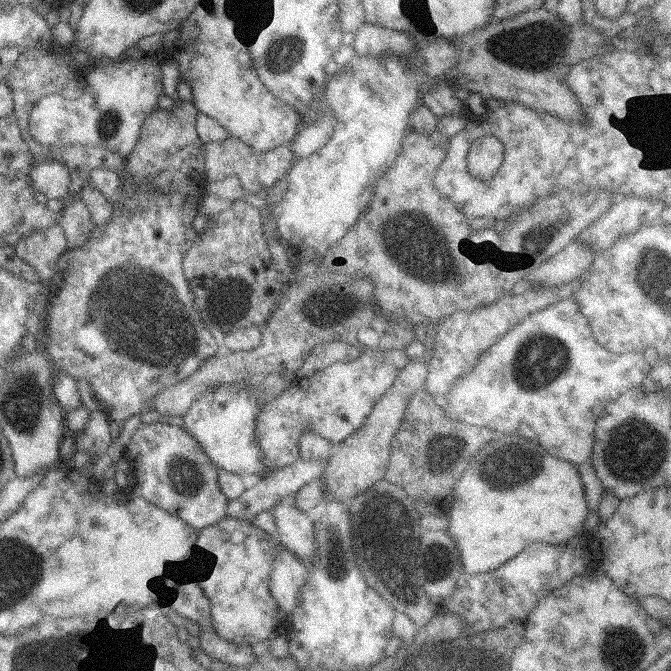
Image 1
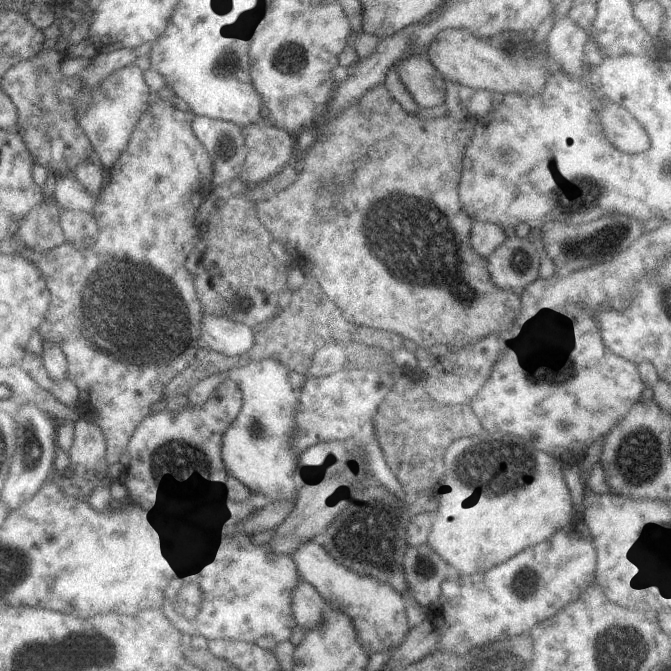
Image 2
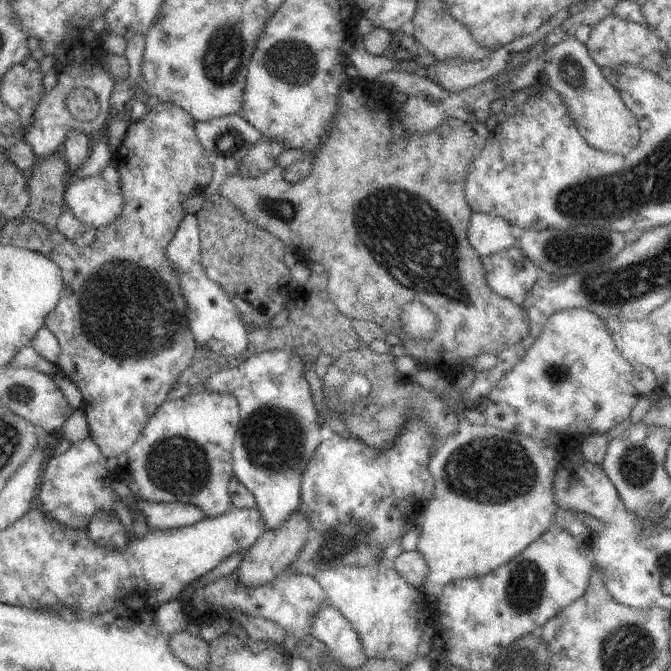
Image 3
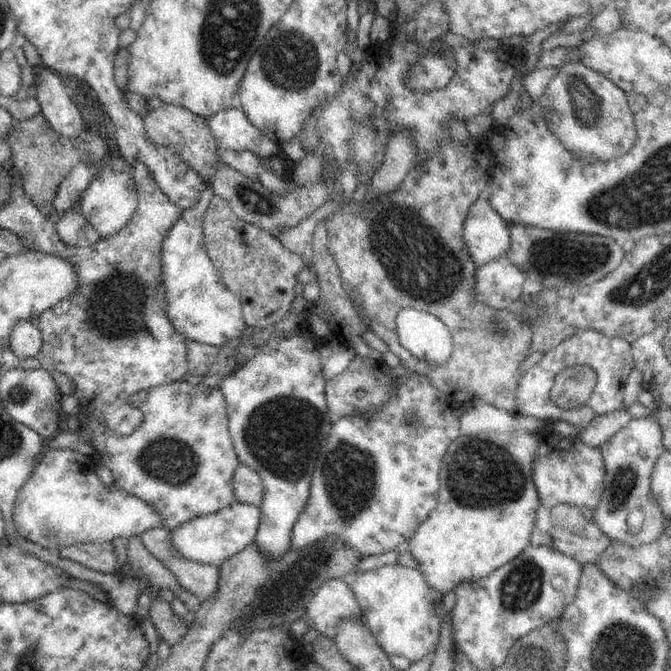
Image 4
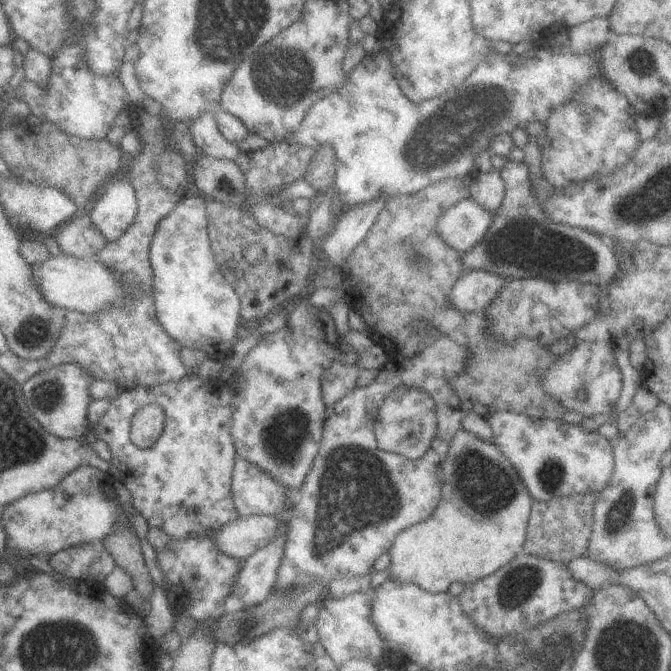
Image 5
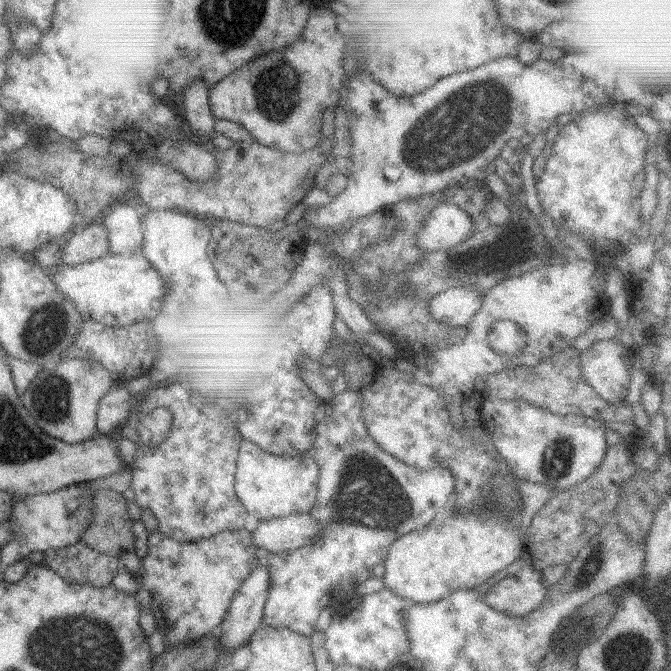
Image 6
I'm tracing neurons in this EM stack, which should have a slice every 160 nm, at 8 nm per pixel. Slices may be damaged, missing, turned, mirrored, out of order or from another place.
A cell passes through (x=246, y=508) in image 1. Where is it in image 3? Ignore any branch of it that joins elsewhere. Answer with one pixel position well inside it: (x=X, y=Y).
(x=173, y=516)

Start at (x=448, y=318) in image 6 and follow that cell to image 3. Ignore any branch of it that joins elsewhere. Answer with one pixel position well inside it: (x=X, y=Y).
(x=509, y=274)

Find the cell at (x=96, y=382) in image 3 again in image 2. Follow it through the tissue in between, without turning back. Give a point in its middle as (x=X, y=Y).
(x=125, y=313)

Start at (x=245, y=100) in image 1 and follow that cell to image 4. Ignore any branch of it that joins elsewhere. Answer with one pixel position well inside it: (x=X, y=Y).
(x=199, y=34)

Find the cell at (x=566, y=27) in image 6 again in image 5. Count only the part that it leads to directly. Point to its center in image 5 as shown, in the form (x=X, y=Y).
(x=584, y=39)

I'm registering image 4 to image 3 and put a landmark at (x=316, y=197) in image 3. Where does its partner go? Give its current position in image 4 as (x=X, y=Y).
(x=319, y=201)

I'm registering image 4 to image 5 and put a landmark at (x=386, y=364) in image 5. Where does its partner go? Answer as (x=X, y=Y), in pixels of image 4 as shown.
(x=390, y=368)

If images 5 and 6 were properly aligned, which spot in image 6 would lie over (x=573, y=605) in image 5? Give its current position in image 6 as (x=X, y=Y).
(x=573, y=605)

